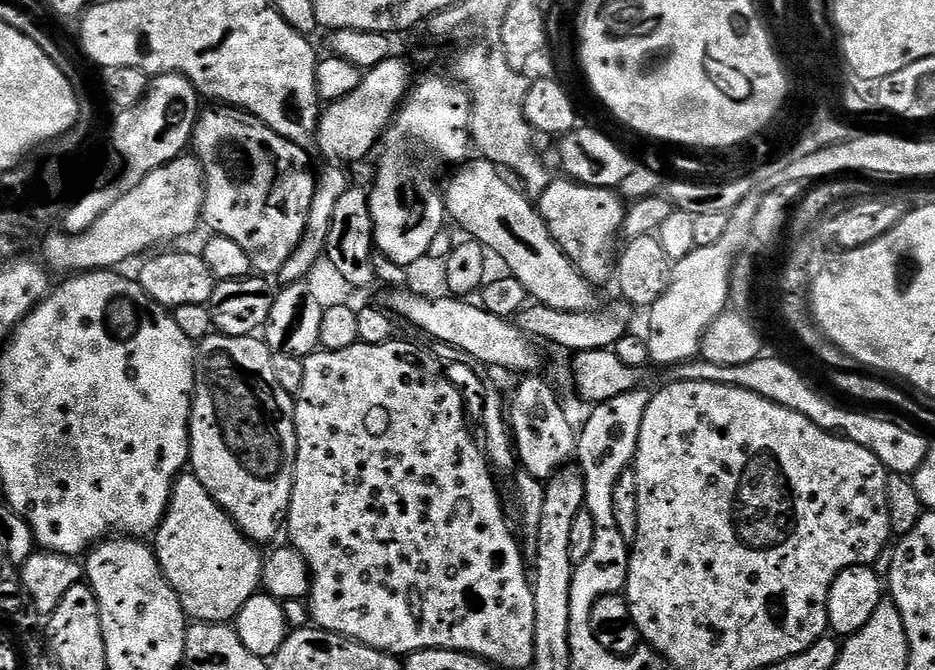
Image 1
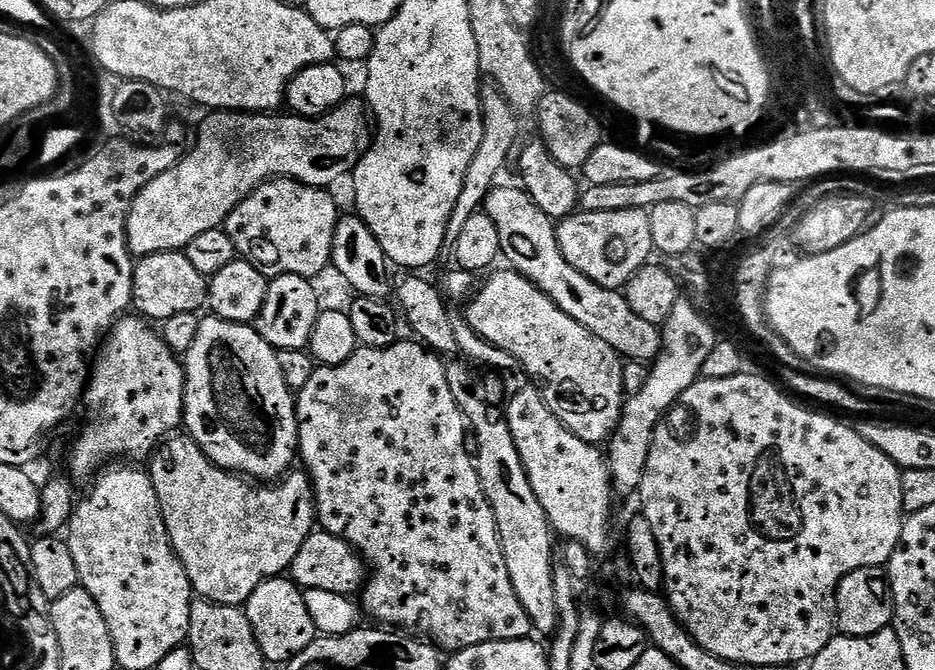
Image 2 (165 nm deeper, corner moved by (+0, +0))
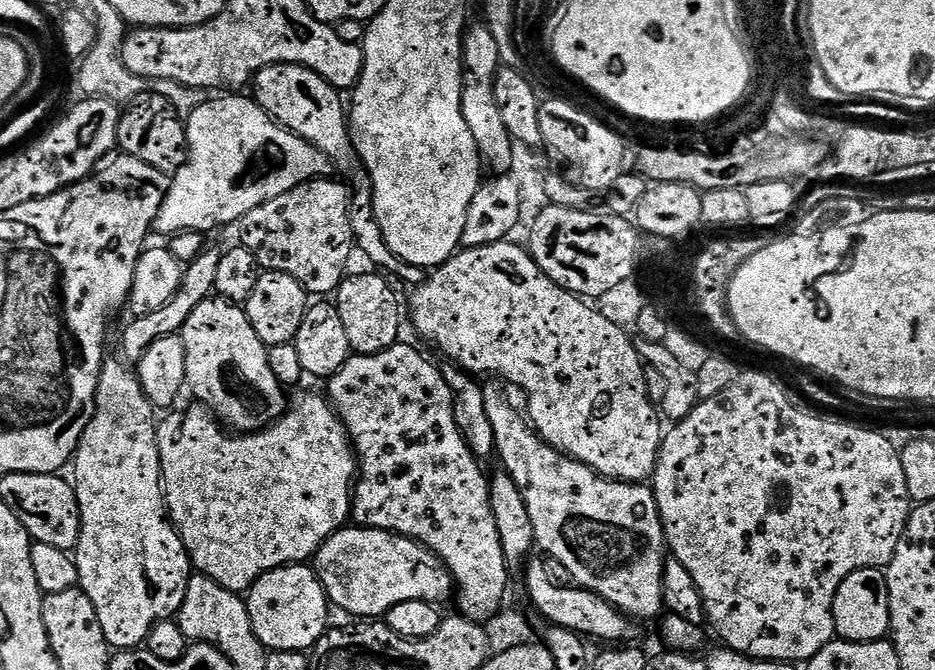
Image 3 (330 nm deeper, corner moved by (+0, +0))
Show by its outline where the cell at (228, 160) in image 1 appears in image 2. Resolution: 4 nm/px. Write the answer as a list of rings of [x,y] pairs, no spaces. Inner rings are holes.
[[[273,178],[269,180],[268,183],[263,184],[260,188],[256,188],[252,191],[251,194],[248,195],[232,213],[230,213],[226,221],[226,231],[230,234],[230,238],[234,242],[237,253],[239,253],[243,259],[256,265],[257,270],[264,273],[265,276],[271,278],[274,276],[294,274],[295,276],[306,276],[311,278],[318,275],[320,271],[326,270],[328,265],[332,264],[332,247],[334,246],[335,228],[338,226],[342,217],[342,211],[340,211],[339,206],[336,205],[336,200],[331,196],[332,194],[331,191],[322,188],[312,188],[308,184],[303,184],[297,180]]]

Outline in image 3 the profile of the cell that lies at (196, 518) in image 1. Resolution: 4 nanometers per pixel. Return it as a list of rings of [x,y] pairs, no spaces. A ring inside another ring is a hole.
[[[320,394],[320,396],[300,396],[300,397],[298,397],[298,398],[297,398],[297,400],[295,400],[295,399],[293,399],[293,400],[292,400],[292,401],[291,401],[291,404],[290,404],[290,407],[289,407],[289,408],[288,408],[288,409],[287,409],[287,411],[285,411],[285,413],[284,413],[284,415],[283,415],[283,416],[281,416],[281,417],[280,417],[280,419],[279,419],[279,420],[277,420],[277,421],[276,421],[276,423],[275,423],[275,424],[273,424],[273,425],[272,425],[272,427],[270,427],[270,428],[263,428],[263,430],[262,430],[262,431],[260,431],[260,432],[250,432],[250,433],[247,433],[247,434],[233,434],[233,433],[232,433],[232,432],[231,432],[231,431],[228,431],[228,430],[225,430],[225,429],[224,429],[224,428],[223,428],[223,427],[222,427],[222,425],[221,425],[221,423],[220,423],[220,421],[219,421],[219,420],[217,420],[217,419],[216,419],[216,417],[215,417],[215,416],[213,416],[213,415],[212,415],[212,413],[211,413],[211,412],[209,412],[209,411],[208,411],[208,409],[207,409],[207,408],[205,408],[205,407],[203,407],[203,406],[195,406],[195,407],[196,407],[196,408],[188,408],[188,409],[186,409],[186,410],[185,410],[185,412],[176,412],[176,411],[173,411],[173,412],[172,412],[172,413],[171,413],[171,414],[168,414],[168,415],[172,415],[172,414],[173,414],[173,416],[168,416],[168,417],[166,417],[166,418],[165,418],[165,420],[164,420],[164,417],[163,417],[163,419],[161,419],[161,420],[160,420],[160,421],[159,421],[159,424],[158,424],[158,427],[157,427],[157,429],[156,429],[156,437],[157,437],[157,438],[158,438],[158,454],[159,454],[159,455],[160,455],[160,471],[161,471],[161,473],[162,473],[162,479],[163,479],[163,482],[164,482],[164,503],[165,503],[165,505],[166,505],[166,507],[167,507],[167,510],[168,510],[168,515],[169,515],[169,517],[170,517],[170,519],[171,519],[171,521],[172,521],[172,523],[173,523],[173,524],[175,524],[175,526],[176,526],[176,530],[177,530],[177,532],[179,532],[179,534],[180,534],[180,537],[181,537],[181,538],[182,538],[182,542],[183,542],[183,543],[184,543],[184,549],[185,549],[185,550],[186,550],[186,551],[188,551],[188,556],[189,556],[189,557],[190,557],[190,558],[191,558],[191,560],[192,560],[192,567],[193,567],[193,569],[195,569],[195,571],[196,571],[196,572],[197,572],[197,573],[199,573],[199,575],[201,575],[201,576],[208,576],[208,577],[209,577],[209,578],[211,578],[211,580],[213,580],[213,581],[214,581],[214,582],[218,582],[218,583],[219,583],[219,584],[220,584],[220,585],[222,585],[222,587],[223,587],[223,588],[225,588],[225,589],[226,589],[226,590],[230,590],[230,591],[231,591],[231,592],[238,592],[238,593],[241,593],[241,594],[244,594],[244,593],[247,593],[247,591],[248,591],[248,589],[249,589],[249,588],[251,588],[251,587],[252,587],[252,583],[254,583],[254,582],[255,582],[255,580],[257,580],[257,579],[258,579],[258,578],[259,578],[259,577],[260,577],[260,576],[261,576],[261,575],[262,575],[262,574],[266,574],[266,573],[267,573],[267,572],[269,572],[269,571],[270,571],[270,570],[274,570],[274,569],[275,569],[275,568],[285,568],[285,566],[286,566],[286,565],[288,565],[288,564],[302,564],[302,563],[305,563],[305,562],[308,562],[308,561],[311,561],[311,560],[312,560],[312,559],[313,559],[313,557],[315,557],[315,555],[316,555],[316,552],[317,552],[317,550],[318,550],[318,549],[320,549],[320,547],[322,547],[322,545],[324,545],[324,543],[325,543],[325,542],[326,542],[326,538],[330,538],[330,537],[331,537],[331,536],[332,536],[332,535],[334,535],[334,534],[335,534],[335,533],[336,533],[336,532],[337,532],[337,530],[339,530],[339,529],[340,529],[340,528],[343,528],[343,527],[345,527],[345,525],[347,525],[347,524],[348,524],[348,523],[349,523],[349,520],[350,520],[350,517],[351,517],[351,514],[352,514],[352,498],[353,498],[353,495],[354,495],[354,485],[355,485],[355,483],[356,483],[356,481],[357,481],[357,479],[358,479],[358,461],[357,461],[357,459],[356,459],[356,453],[355,453],[355,451],[354,451],[354,449],[353,449],[353,447],[352,447],[352,438],[351,438],[351,436],[349,436],[349,435],[348,435],[348,429],[347,429],[347,428],[345,428],[345,426],[344,426],[344,423],[343,423],[343,422],[342,422],[342,421],[340,421],[340,416],[339,416],[339,415],[338,415],[338,413],[336,413],[336,410],[335,410],[335,408],[333,408],[333,407],[332,407],[332,401],[331,401],[331,400],[329,400],[329,399],[328,399],[328,397],[327,397],[327,395],[324,395],[324,394]]]

